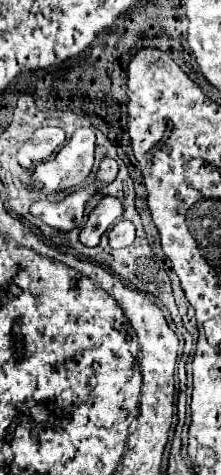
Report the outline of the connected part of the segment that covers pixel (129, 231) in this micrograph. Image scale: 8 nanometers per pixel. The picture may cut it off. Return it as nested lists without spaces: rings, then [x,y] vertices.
[[[117,222],[111,230],[109,230],[109,244],[111,248],[125,248],[131,246],[135,240],[135,226],[131,222]]]

